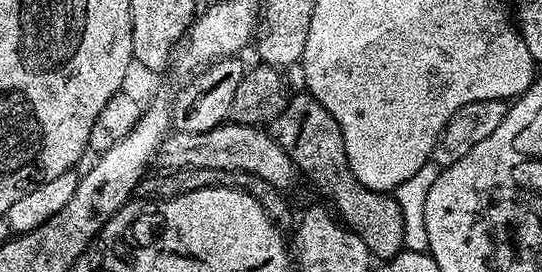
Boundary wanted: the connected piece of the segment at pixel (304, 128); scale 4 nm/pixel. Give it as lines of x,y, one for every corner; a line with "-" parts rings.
307,93
293,94
289,98
286,109
282,109
279,117
270,124
270,134
272,138
278,141
280,148
290,157
290,161
294,161
297,172
303,178
305,175
329,199
327,202
330,204
331,210
339,216
343,226
358,237
362,237
362,241
367,245
369,251
373,253
379,253
379,251
395,253
401,250
404,218
398,201
391,194
366,189
366,185
362,185
362,181
358,181
358,177
354,177
354,173
348,167
342,129
338,125
338,121
334,121
334,117
330,117
328,110
315,97

